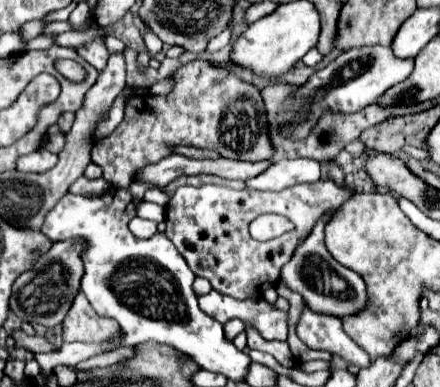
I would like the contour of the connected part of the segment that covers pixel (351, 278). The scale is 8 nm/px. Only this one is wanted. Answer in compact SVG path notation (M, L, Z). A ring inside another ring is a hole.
M327 211L317 221L311 235L305 239L305 243L301 247L297 247L291 261L283 267L281 279L287 283L287 287L291 291L301 293L305 303L309 305L309 309L315 309L315 313L331 313L337 317L345 317L345 315L355 315L355 313L359 313L359 309L363 311L367 307L367 287L359 273L339 265L327 251L325 241L323 241L323 229L325 229L325 223L331 221L331 217L333 217L333 213Z

